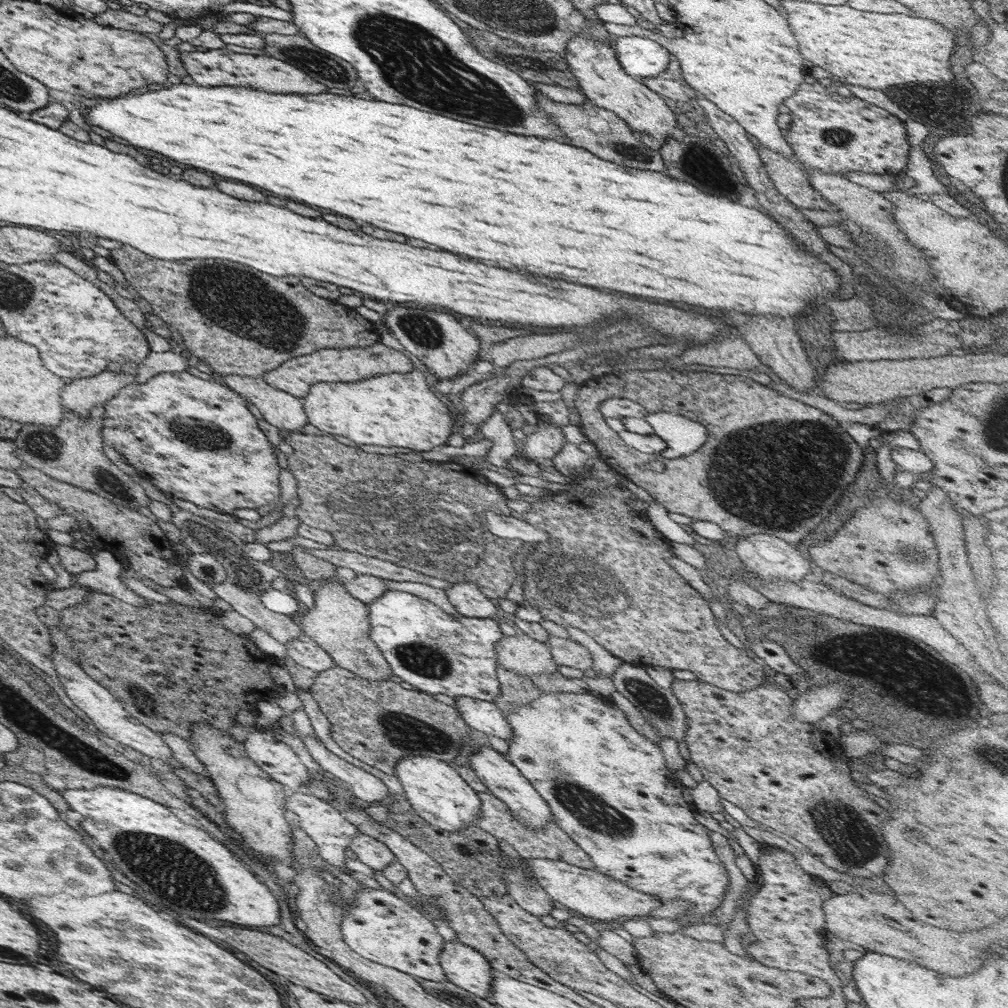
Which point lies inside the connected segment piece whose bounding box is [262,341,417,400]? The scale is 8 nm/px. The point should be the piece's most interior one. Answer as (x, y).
(296, 376)

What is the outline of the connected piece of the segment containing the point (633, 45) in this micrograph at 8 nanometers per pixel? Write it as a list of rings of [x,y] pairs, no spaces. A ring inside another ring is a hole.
[[[622,36],[614,40],[620,66],[632,78],[654,78],[665,75],[670,52],[658,42],[640,36]]]

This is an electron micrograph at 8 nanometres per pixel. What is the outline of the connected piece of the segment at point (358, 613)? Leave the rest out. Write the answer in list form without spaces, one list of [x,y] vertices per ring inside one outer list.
[[[326,579],[326,581],[328,584],[320,586],[316,592],[312,591],[315,607],[305,612],[301,618],[300,628],[302,628],[303,634],[308,635],[324,648],[334,659],[336,665],[356,674],[361,680],[390,680],[394,672],[370,636],[371,622],[367,604],[354,598],[346,590],[344,584],[331,579]]]

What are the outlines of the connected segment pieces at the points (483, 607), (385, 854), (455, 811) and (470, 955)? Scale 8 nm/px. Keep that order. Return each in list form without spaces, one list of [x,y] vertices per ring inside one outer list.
[[[472,582],[454,583],[444,592],[452,606],[464,617],[490,619],[497,614],[496,602],[486,597]]]
[[[361,833],[350,845],[356,858],[374,870],[384,870],[386,866],[397,860],[390,848],[370,835]]]
[[[406,756],[396,762],[395,776],[401,782],[413,810],[430,825],[452,832],[476,826],[475,822],[483,810],[481,798],[460,777],[454,766],[428,756]]]
[[[459,940],[444,942],[440,964],[447,980],[487,1000],[492,994],[492,967],[480,952]]]

